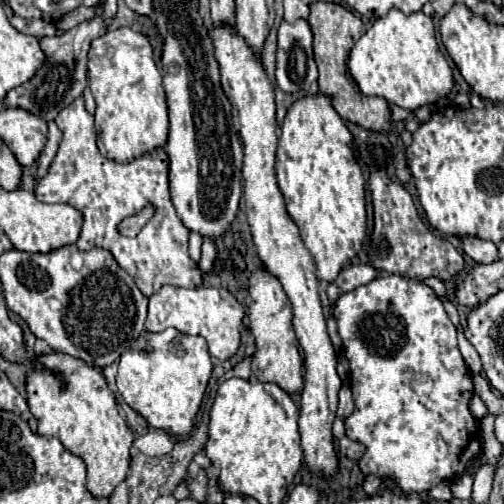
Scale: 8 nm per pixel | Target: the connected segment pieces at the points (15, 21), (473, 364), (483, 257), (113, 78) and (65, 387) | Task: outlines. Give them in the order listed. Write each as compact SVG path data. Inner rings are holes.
M13 17L11 19L11 25L19 31L19 33L23 33L23 35L33 35L33 37L37 37L37 39L41 39L41 37L51 37L51 35L55 35L55 25L53 23L47 23L47 21L43 21L43 19L23 19L23 17Z
M457 325L457 333L459 333L459 349L461 349L461 355L463 355L465 363L467 363L467 367L471 369L471 373L479 373L481 371L481 361L479 361L479 355L475 351L475 347L465 337L461 325Z
M461 237L461 247L475 263L493 263L495 259L499 259L499 251L493 241L479 237Z
M119 27L91 43L89 89L97 103L97 145L107 159L125 163L165 145L169 118L163 77L155 65L153 47L143 33Z
M51 351L35 357L33 365L27 369L25 389L29 409L39 421L37 433L43 437L57 437L67 451L81 457L87 465L87 489L95 497L109 497L129 469L133 431L119 415L115 393L109 389L105 375L81 359Z

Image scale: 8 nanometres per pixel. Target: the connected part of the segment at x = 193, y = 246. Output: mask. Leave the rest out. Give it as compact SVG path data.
M191 233L189 235L189 255L191 255L191 259L197 263L199 261L199 257L201 257L201 237L197 235L197 233Z

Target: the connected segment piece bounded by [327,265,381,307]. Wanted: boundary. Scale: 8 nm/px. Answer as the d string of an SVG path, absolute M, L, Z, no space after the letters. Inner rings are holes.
M347 265L339 273L339 277L327 287L327 297L329 297L331 307L337 303L339 295L343 295L347 291L353 291L355 287L367 285L367 283L371 283L379 275L381 273L375 267L371 267L371 265Z

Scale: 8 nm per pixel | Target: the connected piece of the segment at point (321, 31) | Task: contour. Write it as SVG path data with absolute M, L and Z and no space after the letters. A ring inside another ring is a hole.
M315 1L315 3L311 3L311 13L309 13L307 21L313 31L313 51L315 51L315 63L319 67L319 93L323 93L331 99L331 105L341 115L341 119L357 123L363 129L389 131L387 101L381 97L361 95L361 91L357 89L357 85L347 69L349 51L355 45L355 41L363 35L361 19L339 3Z

